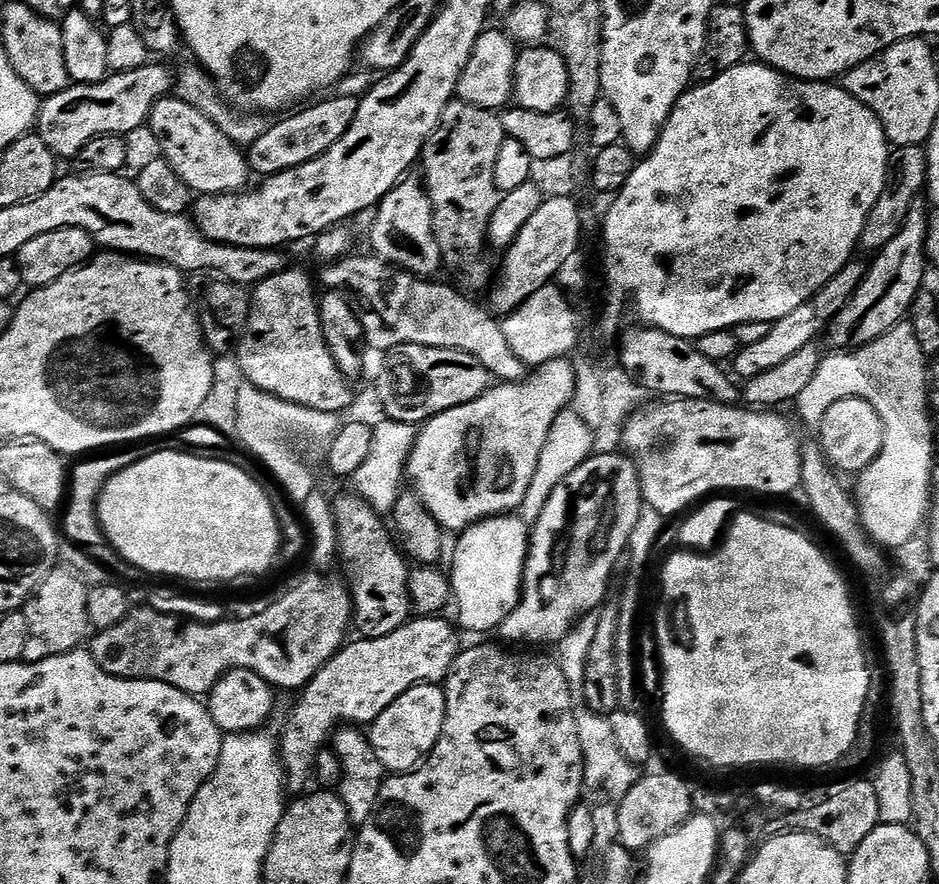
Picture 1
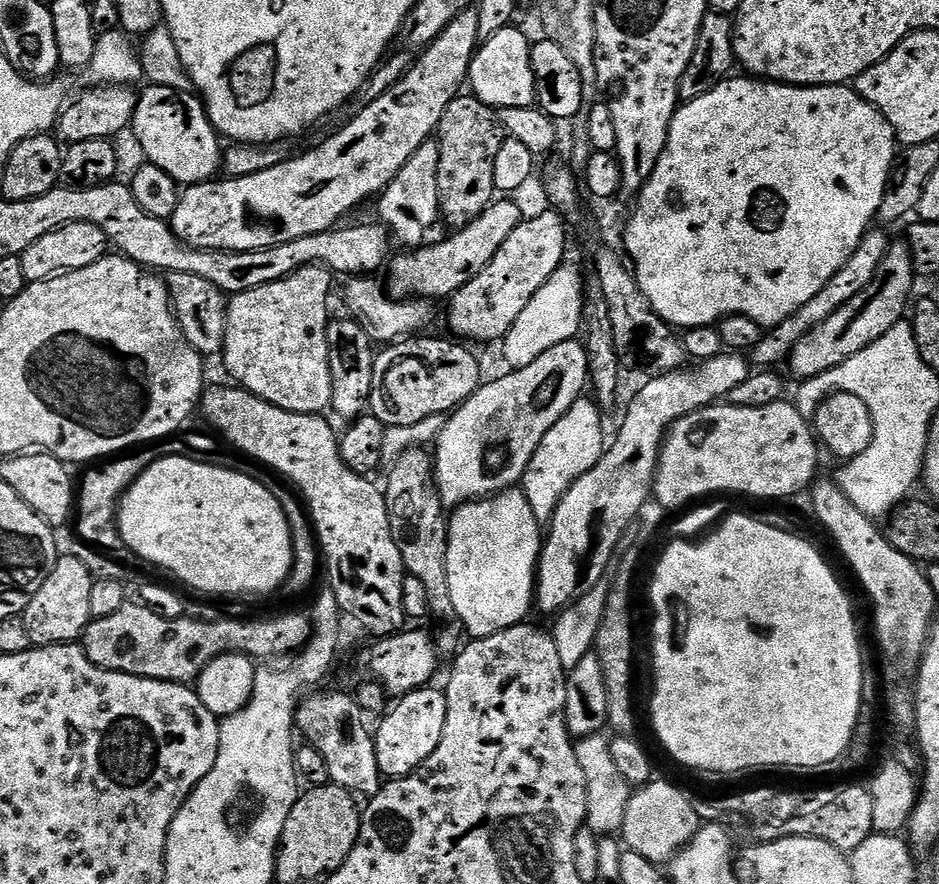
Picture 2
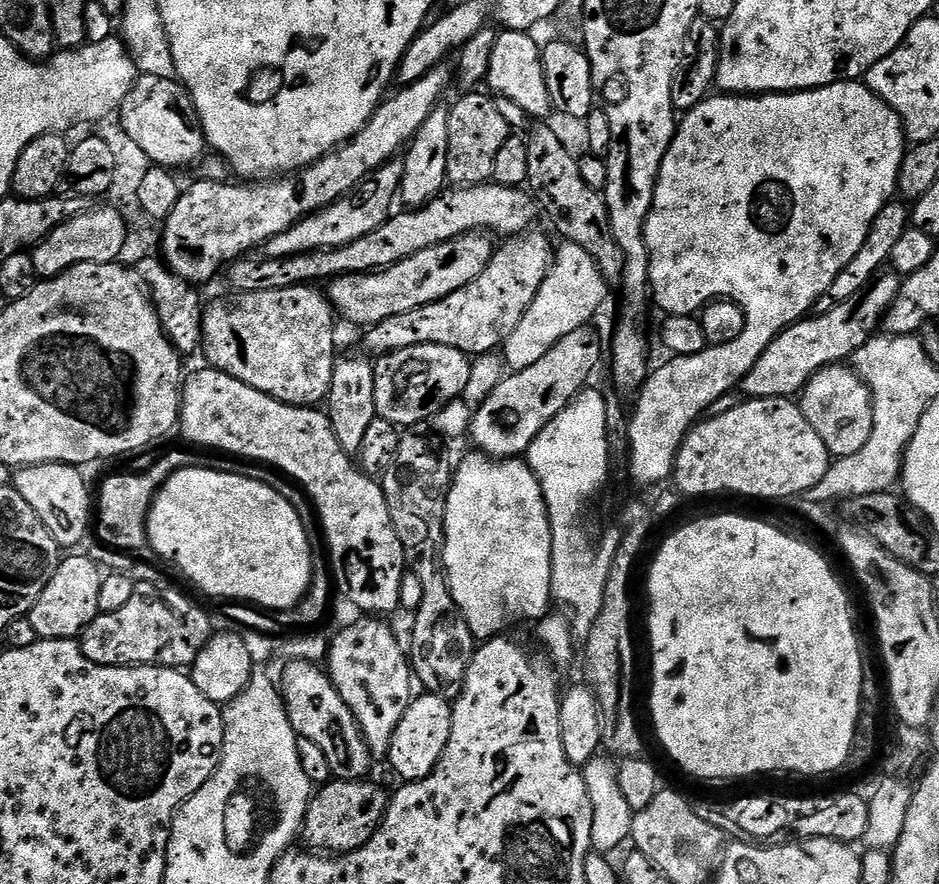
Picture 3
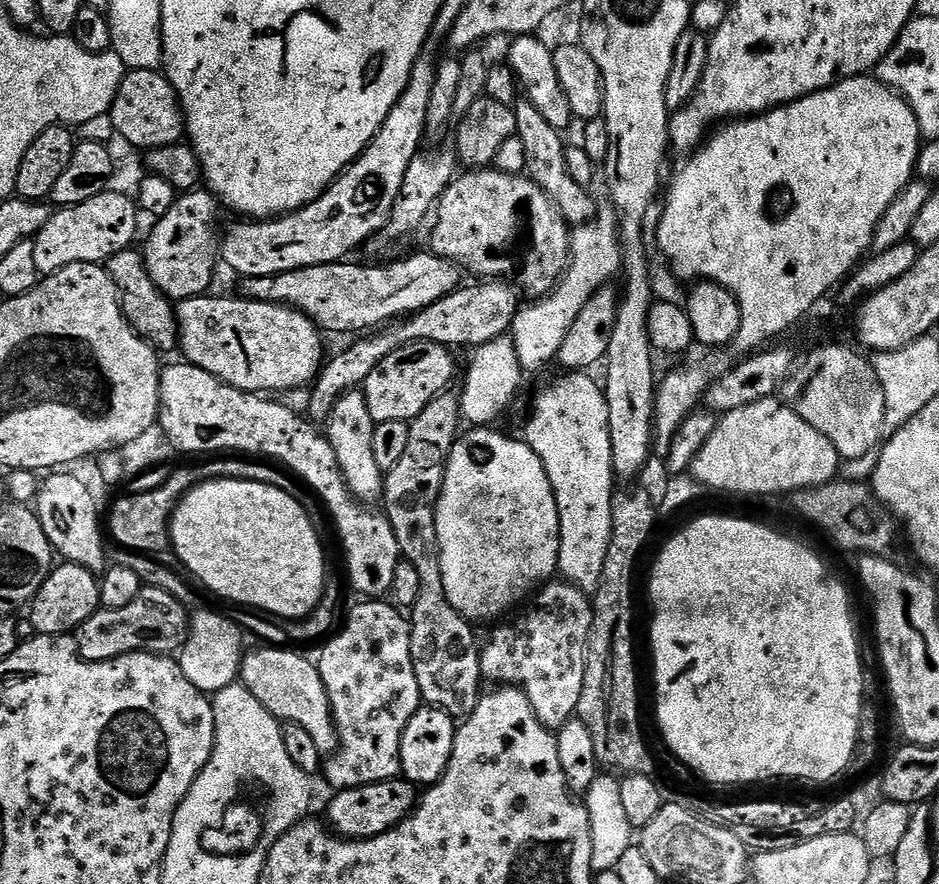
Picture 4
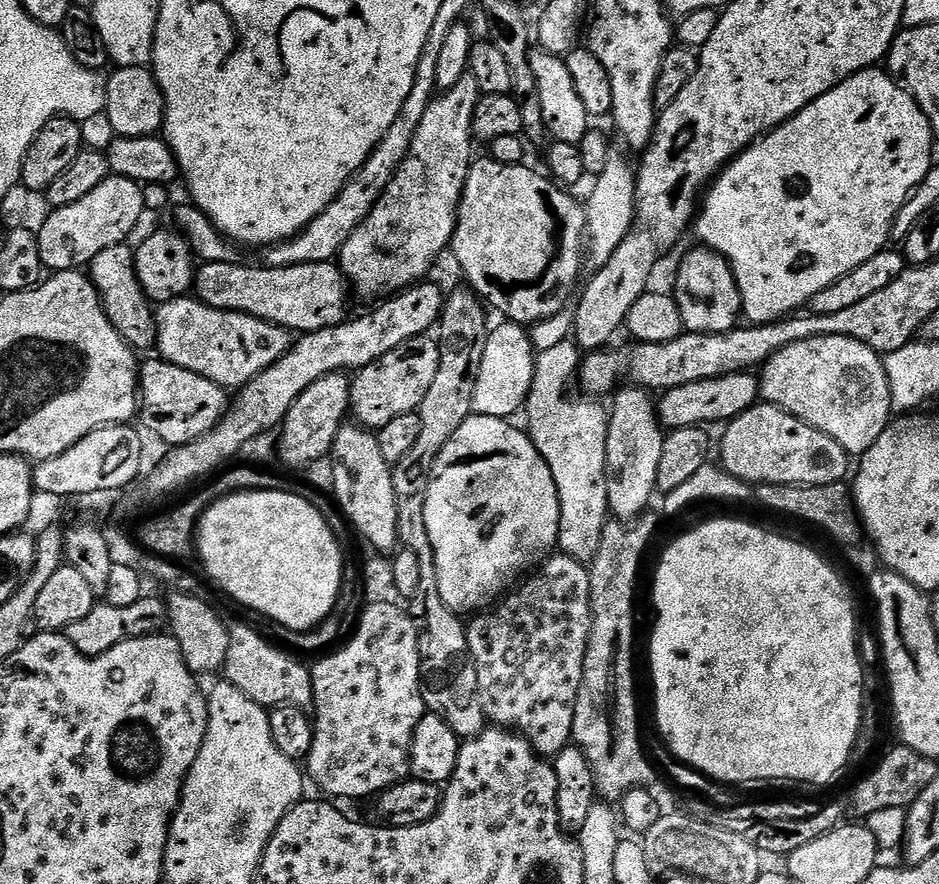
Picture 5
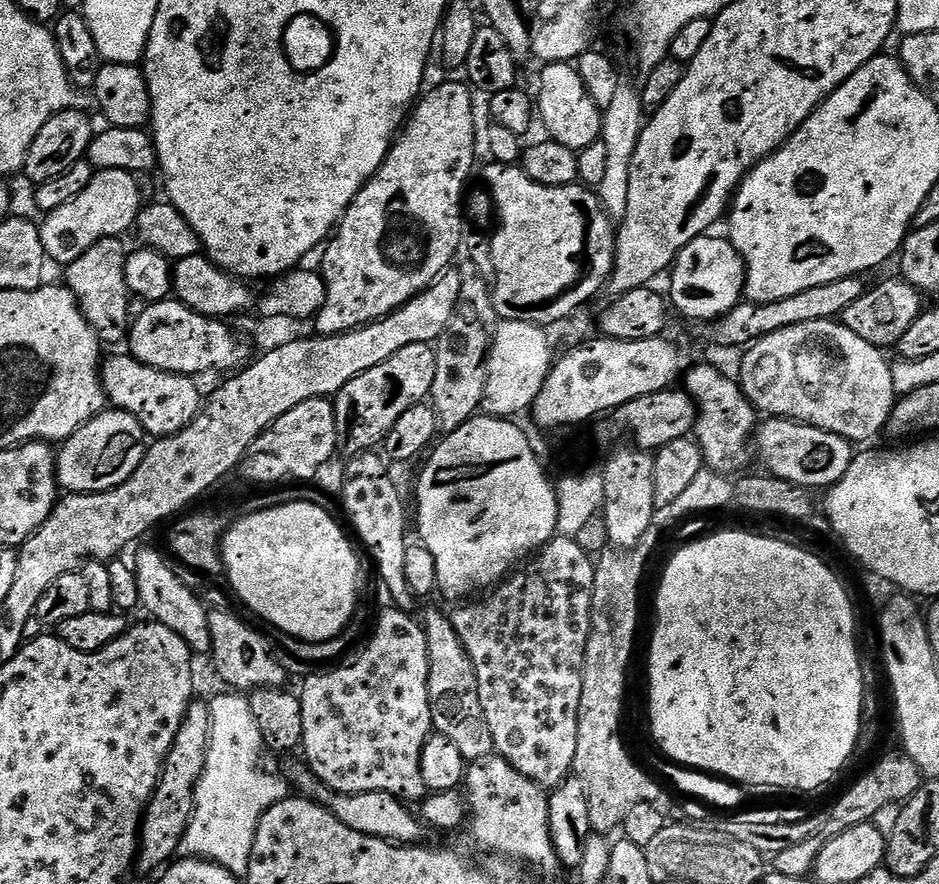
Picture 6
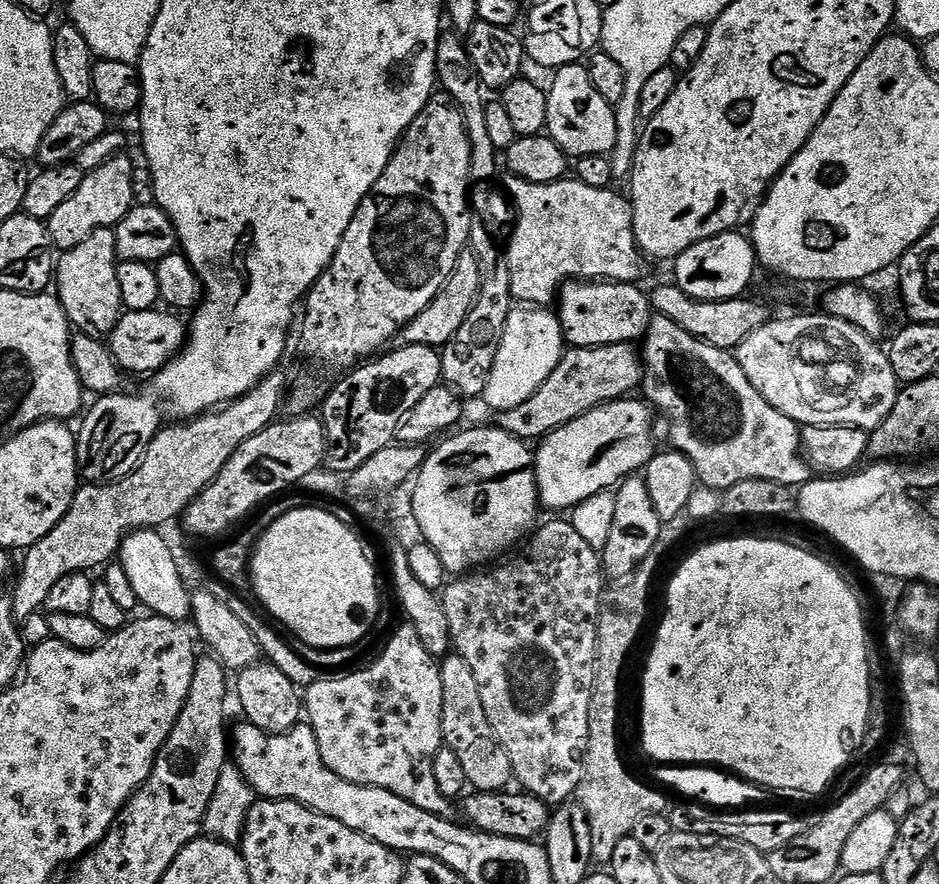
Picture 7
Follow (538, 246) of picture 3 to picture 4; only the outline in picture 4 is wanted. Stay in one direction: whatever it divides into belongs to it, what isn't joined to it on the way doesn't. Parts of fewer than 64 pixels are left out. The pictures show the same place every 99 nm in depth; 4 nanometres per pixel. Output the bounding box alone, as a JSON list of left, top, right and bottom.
[307,280,521,418]

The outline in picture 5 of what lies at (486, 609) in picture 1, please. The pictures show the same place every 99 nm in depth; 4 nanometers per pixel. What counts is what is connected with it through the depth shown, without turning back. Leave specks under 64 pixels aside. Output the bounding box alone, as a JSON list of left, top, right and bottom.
[424,414,560,614]

